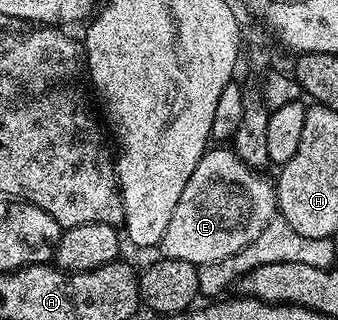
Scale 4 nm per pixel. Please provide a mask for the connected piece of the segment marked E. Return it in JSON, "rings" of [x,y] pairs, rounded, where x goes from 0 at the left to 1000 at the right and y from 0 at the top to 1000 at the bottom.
{"rings":[[[627,459],[601,484],[598,497],[586,497],[586,509],[574,522],[574,547],[562,547],[550,584],[538,594],[538,609],[527,622],[527,647],[515,647],[515,672],[503,681],[503,700],[491,709],[491,734],[479,734],[467,778],[476,794],[503,809],[541,809],[547,822],[574,822],[580,831],[598,831],[609,822],[645,822],[645,809],[680,809],[680,797],[692,797],[704,784],[716,784],[716,772],[728,772],[740,759],[751,759],[751,747],[763,747],[763,734],[775,734],[775,722],[787,722],[787,709],[822,678],[822,644],[817,638],[817,584],[802,563],[781,556],[784,544],[763,528],[743,528],[728,509],[716,509],[716,497],[704,497],[704,484],[686,475],[675,459]]]}

